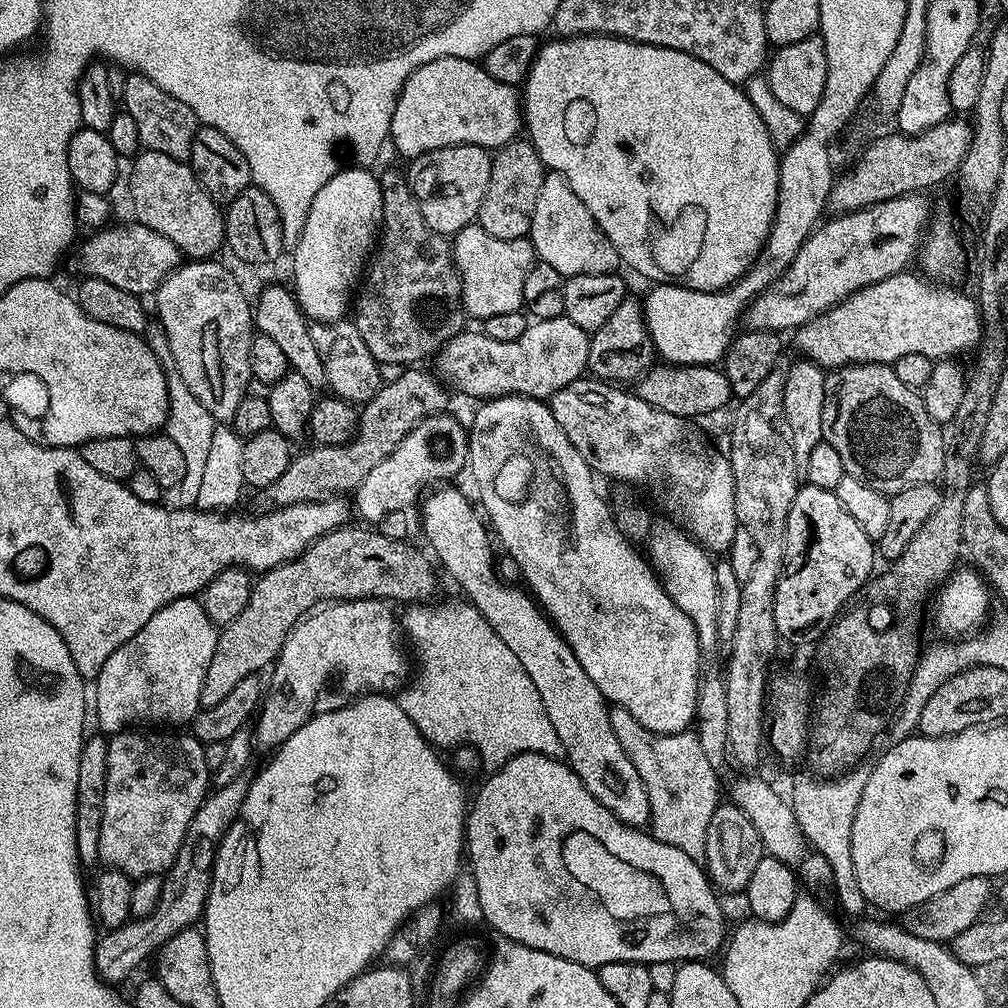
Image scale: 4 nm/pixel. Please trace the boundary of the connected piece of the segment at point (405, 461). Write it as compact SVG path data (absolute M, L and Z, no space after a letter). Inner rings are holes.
M437 414L428 416L418 426L414 426L414 430L410 430L410 434L406 434L402 438L399 446L389 456L382 458L382 462L378 462L378 466L374 466L374 470L370 470L370 474L366 474L366 478L362 478L360 485L354 489L354 497L356 496L354 512L355 515L357 512L364 519L361 521L379 522L382 518L386 518L386 514L390 514L390 510L411 509L411 504L414 503L413 505L415 505L429 486L436 486L441 482L451 481L448 480L451 476L458 475L462 470L465 471L468 463L469 429L465 425L463 428L454 417L448 415Z

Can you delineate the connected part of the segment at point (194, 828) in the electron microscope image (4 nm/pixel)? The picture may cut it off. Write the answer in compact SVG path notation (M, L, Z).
M241 778L230 782L226 786L216 788L204 798L204 804L194 814L190 826L186 830L186 838L182 838L182 846L174 858L174 862L169 866L167 872L163 873L162 898L158 898L158 906L150 910L150 914L137 916L123 924L121 928L114 928L105 931L96 942L96 972L101 980L106 984L120 986L120 983L143 962L144 959L151 957L160 951L167 940L174 938L182 930L193 927L203 917L204 903L208 901L208 891L212 885L212 867L216 865L216 855L220 849L220 844L224 840L228 828L238 818L242 802L248 793L249 781Z

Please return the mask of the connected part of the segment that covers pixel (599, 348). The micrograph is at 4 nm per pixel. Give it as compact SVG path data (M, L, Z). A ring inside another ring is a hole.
M625 298L618 310L606 318L603 326L591 333L587 371L597 380L628 386L639 380L653 364L654 349L646 326L643 303L639 299Z

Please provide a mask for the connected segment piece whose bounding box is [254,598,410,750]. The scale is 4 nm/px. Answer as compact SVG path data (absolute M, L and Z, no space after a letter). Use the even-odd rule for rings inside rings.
M375 598L328 602L309 612L303 620L294 625L282 650L271 665L272 681L269 684L267 681L266 691L263 693L262 703L254 720L254 724L256 722L254 744L257 749L275 750L285 744L317 711L316 703L320 700L320 687L327 682L328 676L334 675L335 672L344 676L346 687L357 688L357 693L360 694L392 694L409 679L410 668L408 672L404 652L400 649L402 636L398 631L398 620L397 617L396 620L392 617L392 612L388 608L391 607L385 601Z

